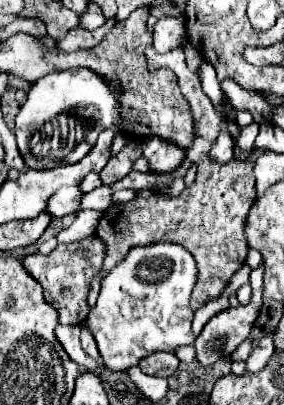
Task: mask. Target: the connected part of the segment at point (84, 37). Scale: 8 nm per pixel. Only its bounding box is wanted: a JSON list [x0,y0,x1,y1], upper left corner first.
[58,18,116,52]

